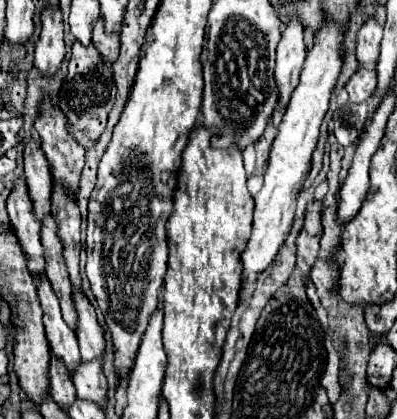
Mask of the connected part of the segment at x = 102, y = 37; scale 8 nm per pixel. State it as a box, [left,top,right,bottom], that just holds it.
[93,20,119,64]

